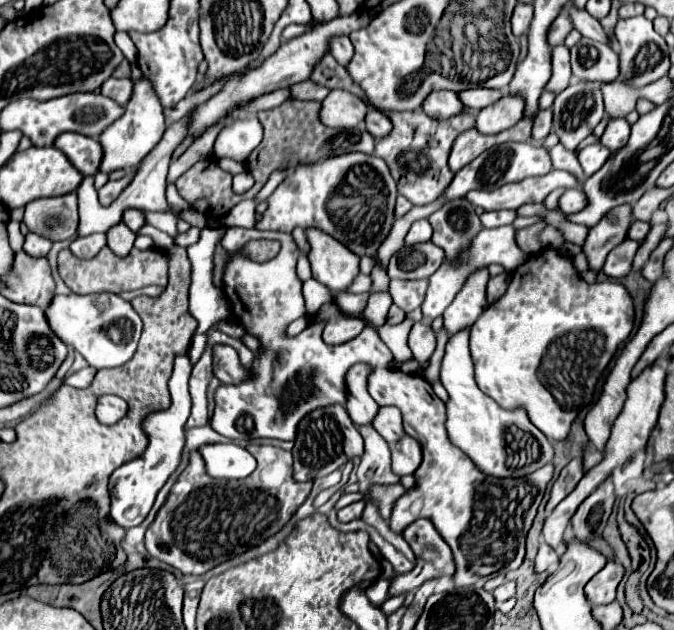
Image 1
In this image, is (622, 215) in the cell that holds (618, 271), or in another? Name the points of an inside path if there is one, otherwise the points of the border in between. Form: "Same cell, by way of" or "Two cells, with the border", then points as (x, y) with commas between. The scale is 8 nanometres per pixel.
Two cells, with the border (601, 271), (604, 265), (604, 260), (606, 260), (607, 258), (607, 255), (615, 247), (617, 247), (617, 245), (620, 245), (626, 238), (628, 238)

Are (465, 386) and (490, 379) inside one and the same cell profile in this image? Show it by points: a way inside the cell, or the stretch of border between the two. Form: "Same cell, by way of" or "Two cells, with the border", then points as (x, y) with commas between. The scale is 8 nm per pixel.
Two cells, with the border (470, 330), (469, 349), (474, 363), (474, 376), (479, 389), (482, 389), (491, 399), (494, 399), (504, 410), (512, 411), (522, 408), (529, 418)

